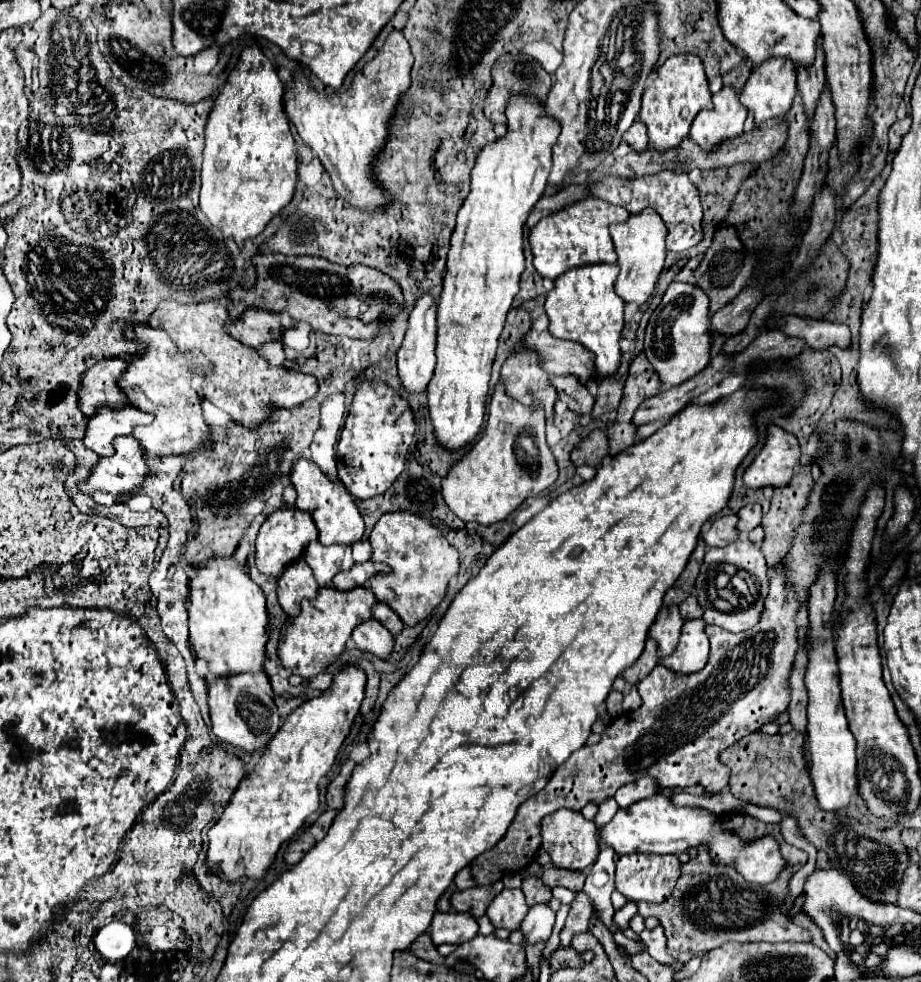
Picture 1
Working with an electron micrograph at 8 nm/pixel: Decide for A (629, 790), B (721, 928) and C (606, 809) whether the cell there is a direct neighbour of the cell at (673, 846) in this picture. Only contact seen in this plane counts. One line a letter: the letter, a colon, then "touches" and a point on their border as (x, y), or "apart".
A: touches (637, 800)
B: touches (747, 839)
C: touches (608, 821)

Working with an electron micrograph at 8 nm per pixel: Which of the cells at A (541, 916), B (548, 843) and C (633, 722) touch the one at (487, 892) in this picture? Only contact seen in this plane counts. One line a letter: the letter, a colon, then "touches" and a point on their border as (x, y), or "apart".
A: apart
B: apart
C: touches (488, 884)

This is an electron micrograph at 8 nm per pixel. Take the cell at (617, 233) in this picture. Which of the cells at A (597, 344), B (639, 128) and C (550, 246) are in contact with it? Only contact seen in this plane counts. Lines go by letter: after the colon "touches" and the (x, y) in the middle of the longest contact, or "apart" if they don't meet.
A: touches (614, 284)
B: apart
C: touches (612, 239)

